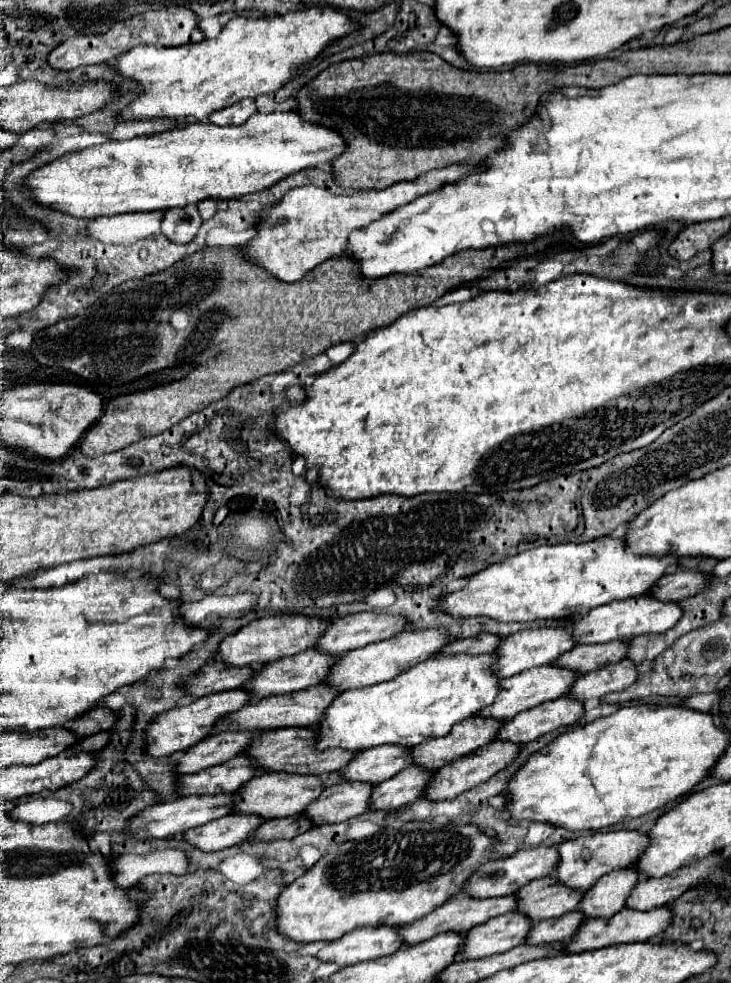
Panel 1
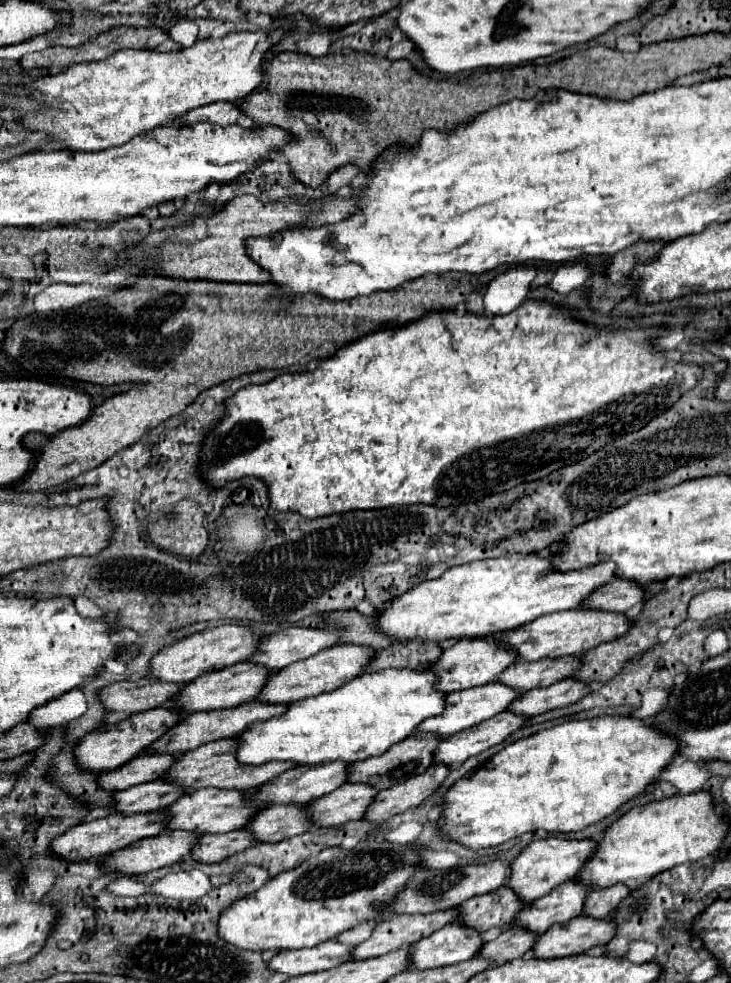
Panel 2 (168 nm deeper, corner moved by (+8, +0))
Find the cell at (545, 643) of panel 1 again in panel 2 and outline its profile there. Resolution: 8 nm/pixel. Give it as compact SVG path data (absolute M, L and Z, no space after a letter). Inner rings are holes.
M477 638L477 640L457 640L455 644L453 642L447 644L439 662L433 664L433 670L439 674L437 688L441 688L443 692L455 692L495 682L497 676L501 676L501 672L515 662L517 662L517 652L513 652L513 648L505 648L495 640Z

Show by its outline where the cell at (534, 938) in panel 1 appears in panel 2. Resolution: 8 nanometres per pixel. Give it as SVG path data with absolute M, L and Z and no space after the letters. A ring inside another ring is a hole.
M521 926L507 928L501 932L499 938L487 942L479 956L489 958L495 966L511 962L515 958L523 958L523 954L531 950L533 944L537 942L537 936L539 936L537 932L527 932L527 928L523 930Z

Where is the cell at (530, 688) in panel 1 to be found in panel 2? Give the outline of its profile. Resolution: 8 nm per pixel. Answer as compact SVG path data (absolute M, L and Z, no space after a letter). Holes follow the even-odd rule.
M489 682L489 684L477 686L477 688L453 692L453 694L447 696L447 708L445 708L445 712L441 716L433 716L433 718L425 720L425 724L421 724L415 734L419 734L419 732L435 732L435 734L441 734L441 736L451 736L455 732L461 732L461 730L473 726L473 724L481 724L481 722L485 722L485 720L501 714L517 698L521 698L521 692L509 688L507 684L501 684L501 682Z

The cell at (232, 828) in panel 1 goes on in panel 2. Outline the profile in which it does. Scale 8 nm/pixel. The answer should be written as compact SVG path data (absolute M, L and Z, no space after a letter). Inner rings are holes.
M163 832L159 836L151 836L111 852L103 858L103 862L109 870L143 874L181 862L181 858L189 856L193 846L197 846L199 838L201 836L193 836L193 832Z

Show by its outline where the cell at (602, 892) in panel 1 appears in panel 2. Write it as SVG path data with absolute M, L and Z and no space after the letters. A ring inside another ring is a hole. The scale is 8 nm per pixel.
M569 880L567 884L557 886L551 894L535 900L517 916L517 926L529 928L531 932L545 932L553 924L563 924L573 918L583 916L585 896L593 888L585 886L579 880Z

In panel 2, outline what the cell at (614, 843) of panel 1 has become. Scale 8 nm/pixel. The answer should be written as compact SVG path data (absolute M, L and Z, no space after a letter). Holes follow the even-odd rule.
M545 838L535 840L513 860L511 864L511 880L509 886L517 892L521 900L533 902L545 894L549 894L557 884L565 884L575 880L581 874L581 866L591 860L593 852L597 852L597 840L565 840L565 838Z

